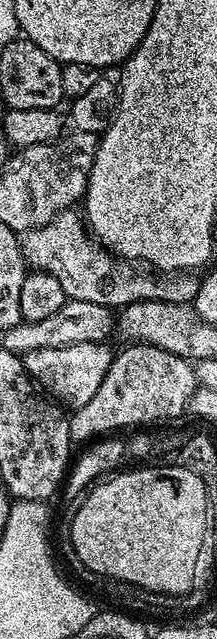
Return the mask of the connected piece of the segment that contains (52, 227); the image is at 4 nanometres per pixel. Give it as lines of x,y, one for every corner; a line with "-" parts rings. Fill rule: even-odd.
76,209
60,211
46,225
23,232
20,252
29,268
50,273
50,277
62,285
68,299
96,302
111,309
123,309
129,303
143,299
191,304
200,287
200,283
188,273
180,273
175,277
135,275
127,262
105,251
93,240
81,212

